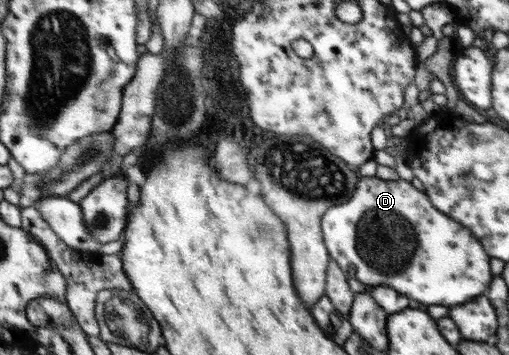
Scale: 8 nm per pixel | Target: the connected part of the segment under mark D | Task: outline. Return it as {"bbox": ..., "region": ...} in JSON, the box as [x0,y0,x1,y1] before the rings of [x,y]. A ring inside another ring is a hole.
{"bbox":[320,176,491,305],"region":[[[376,176],[359,177],[349,200],[323,212],[320,230],[330,259],[347,278],[353,277],[365,287],[391,285],[391,289],[399,289],[399,293],[423,305],[461,305],[481,295],[491,281],[489,257],[478,238],[466,226],[435,209],[424,192],[399,178],[384,181]]]}

